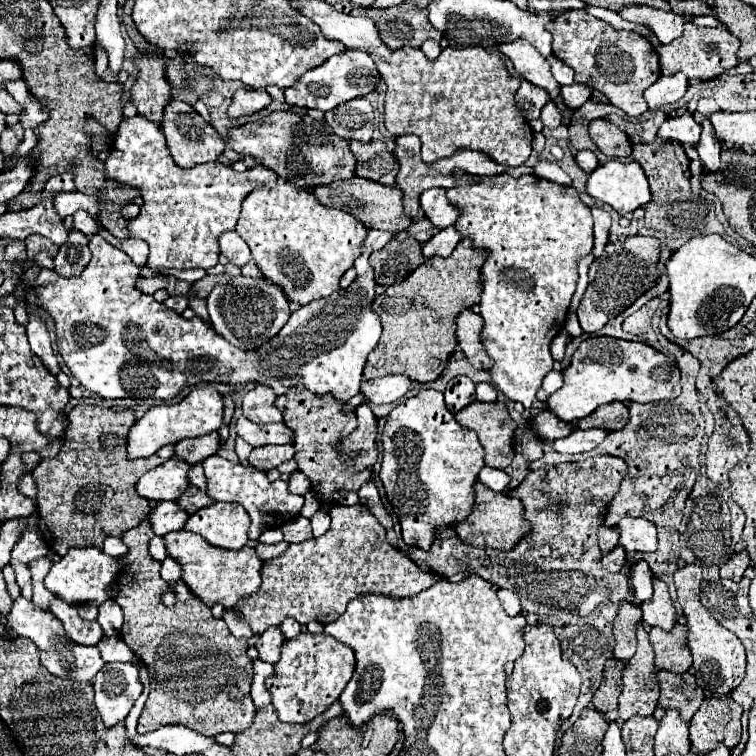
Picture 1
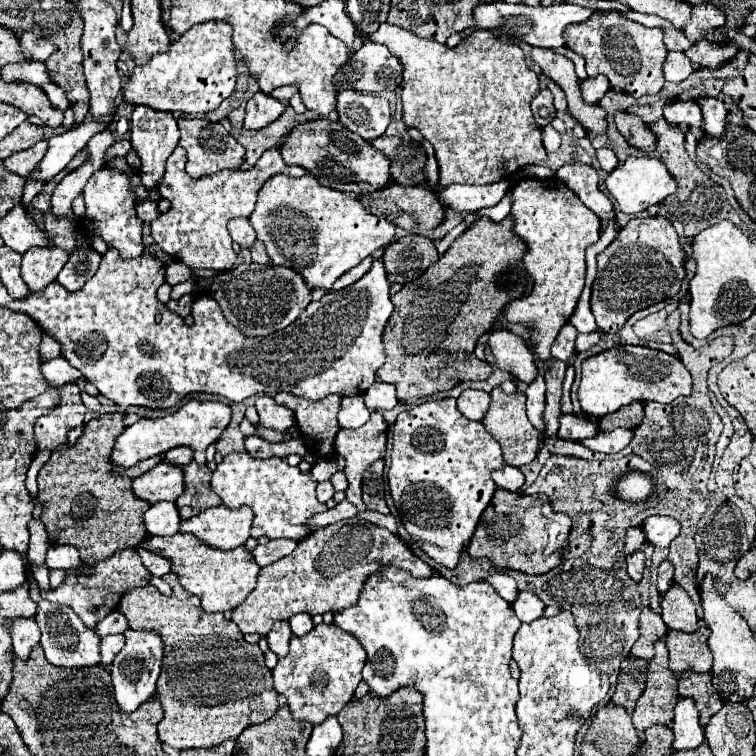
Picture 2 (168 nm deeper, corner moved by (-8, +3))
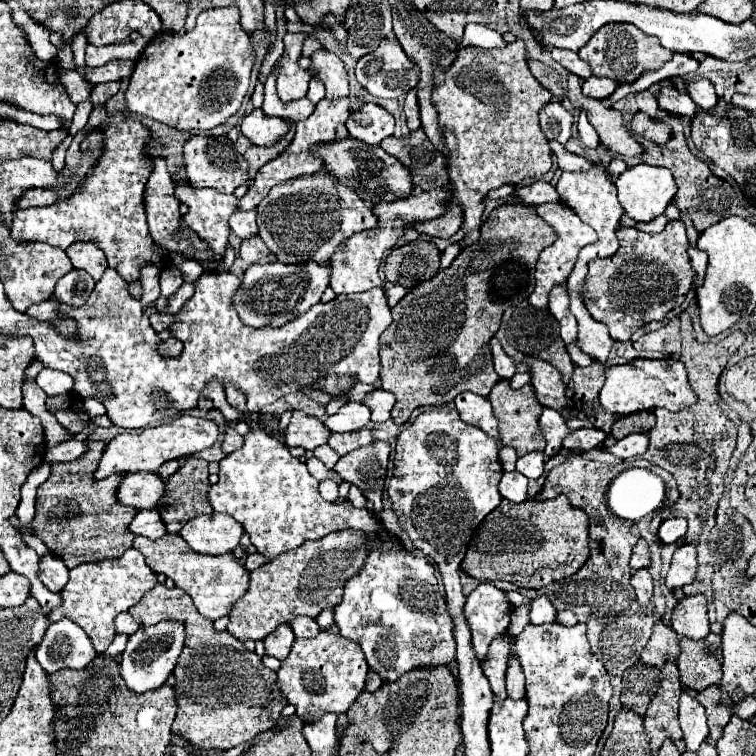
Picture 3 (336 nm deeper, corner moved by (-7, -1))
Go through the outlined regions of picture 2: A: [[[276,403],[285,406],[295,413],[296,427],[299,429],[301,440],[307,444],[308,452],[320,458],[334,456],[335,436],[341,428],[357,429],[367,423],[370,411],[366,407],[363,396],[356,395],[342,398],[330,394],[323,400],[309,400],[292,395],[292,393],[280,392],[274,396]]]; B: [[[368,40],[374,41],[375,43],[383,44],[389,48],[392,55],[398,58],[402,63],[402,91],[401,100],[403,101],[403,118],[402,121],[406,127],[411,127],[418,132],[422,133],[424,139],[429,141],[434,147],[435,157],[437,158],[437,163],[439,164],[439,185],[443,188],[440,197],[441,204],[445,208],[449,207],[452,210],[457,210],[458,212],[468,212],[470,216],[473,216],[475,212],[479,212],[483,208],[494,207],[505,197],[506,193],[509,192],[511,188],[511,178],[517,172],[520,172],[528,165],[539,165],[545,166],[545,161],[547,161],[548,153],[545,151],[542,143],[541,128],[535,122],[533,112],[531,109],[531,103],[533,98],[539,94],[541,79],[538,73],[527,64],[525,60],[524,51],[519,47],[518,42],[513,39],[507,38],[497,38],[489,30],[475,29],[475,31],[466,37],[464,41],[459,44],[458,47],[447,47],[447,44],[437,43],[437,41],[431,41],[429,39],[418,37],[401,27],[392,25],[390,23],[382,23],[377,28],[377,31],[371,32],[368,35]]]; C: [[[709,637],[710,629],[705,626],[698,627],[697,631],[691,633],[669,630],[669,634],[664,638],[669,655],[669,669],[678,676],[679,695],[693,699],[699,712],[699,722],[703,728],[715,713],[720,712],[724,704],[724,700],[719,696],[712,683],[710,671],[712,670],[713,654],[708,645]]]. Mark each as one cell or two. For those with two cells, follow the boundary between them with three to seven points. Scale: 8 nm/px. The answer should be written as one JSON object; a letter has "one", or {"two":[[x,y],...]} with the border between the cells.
{"A":{"two":[[342,398],[336,415],[337,422],[341,427]]},"B":{"two":[[510,179],[501,178],[489,184],[454,183],[448,184],[443,188]]},"C":{"two":[[709,672],[695,672],[691,670],[683,672],[678,676]]}}

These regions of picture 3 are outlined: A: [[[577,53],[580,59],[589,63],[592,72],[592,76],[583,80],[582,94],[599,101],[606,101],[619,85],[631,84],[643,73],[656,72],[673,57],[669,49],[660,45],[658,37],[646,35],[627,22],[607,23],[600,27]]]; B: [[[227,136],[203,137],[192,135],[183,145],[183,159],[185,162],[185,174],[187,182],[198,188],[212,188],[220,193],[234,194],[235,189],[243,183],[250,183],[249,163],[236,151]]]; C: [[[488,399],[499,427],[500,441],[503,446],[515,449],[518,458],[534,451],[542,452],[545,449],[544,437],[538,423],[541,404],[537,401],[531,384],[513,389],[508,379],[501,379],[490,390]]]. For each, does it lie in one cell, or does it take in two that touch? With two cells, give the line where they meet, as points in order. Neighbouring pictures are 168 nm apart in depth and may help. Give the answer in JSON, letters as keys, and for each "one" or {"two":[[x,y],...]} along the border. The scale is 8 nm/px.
{"A":{"two":[[592,76],[611,78],[619,84]]},"B":"one","C":"one"}

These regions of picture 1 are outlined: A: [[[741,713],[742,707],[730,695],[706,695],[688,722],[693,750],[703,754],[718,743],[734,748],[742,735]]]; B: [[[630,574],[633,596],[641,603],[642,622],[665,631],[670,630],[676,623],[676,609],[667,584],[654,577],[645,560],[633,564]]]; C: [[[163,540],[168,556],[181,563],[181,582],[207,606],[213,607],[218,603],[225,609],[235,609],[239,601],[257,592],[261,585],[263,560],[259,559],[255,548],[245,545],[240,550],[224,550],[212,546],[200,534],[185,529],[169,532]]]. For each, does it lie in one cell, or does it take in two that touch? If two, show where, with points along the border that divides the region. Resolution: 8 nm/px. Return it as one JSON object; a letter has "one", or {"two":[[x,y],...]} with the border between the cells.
{"A":"one","B":{"two":[[653,576],[651,579],[652,593],[642,603]]},"C":"one"}

